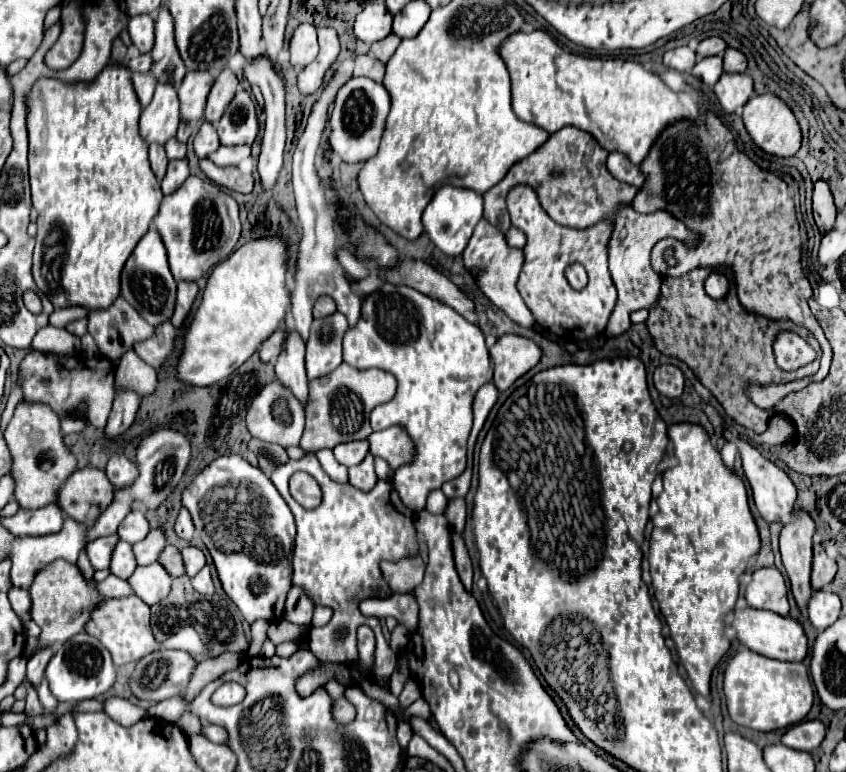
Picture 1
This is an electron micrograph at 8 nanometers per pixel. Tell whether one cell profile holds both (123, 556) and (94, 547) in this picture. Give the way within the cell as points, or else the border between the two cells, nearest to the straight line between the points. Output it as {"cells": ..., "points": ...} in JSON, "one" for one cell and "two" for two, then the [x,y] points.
{"cells":"two","points":[[109,568],[111,564],[111,557],[114,553],[115,545],[118,544],[118,542],[120,541]]}

